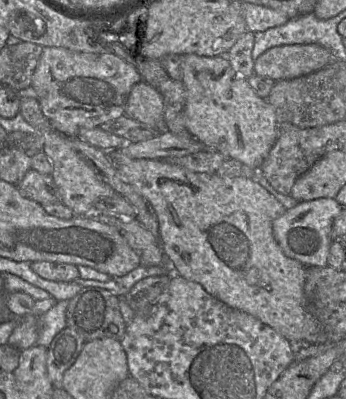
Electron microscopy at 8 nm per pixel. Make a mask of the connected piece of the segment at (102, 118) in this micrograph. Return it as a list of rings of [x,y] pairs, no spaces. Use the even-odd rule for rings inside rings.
[[[43,47],[31,87],[52,128],[65,137],[74,138],[78,137],[81,130],[97,128],[125,115],[131,88],[140,81],[142,78],[136,67],[114,54]]]

